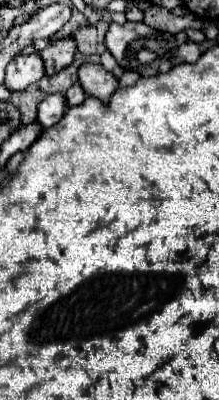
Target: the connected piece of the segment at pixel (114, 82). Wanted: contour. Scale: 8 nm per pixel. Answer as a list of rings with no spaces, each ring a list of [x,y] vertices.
[[[84,63],[78,69],[78,81],[86,95],[100,99],[104,105],[118,89],[118,79],[112,73],[108,73],[100,63]]]

